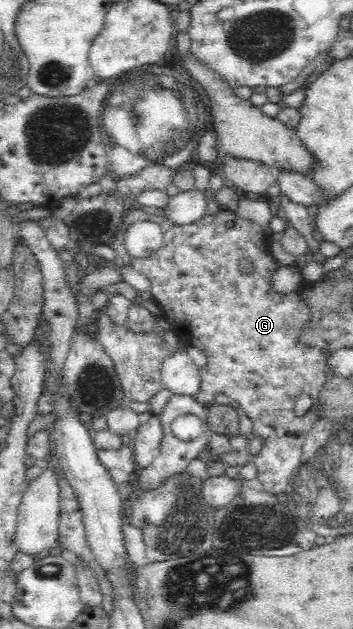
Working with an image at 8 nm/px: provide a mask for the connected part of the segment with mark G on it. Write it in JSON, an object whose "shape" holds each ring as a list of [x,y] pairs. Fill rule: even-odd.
{"shape":[[[135,206],[131,211],[129,211],[129,213],[127,213],[127,217],[123,219],[123,223],[124,227],[116,235],[116,238],[113,240],[111,245],[116,253],[112,265],[117,267],[119,270],[125,266],[131,266],[135,272],[145,276],[145,278],[149,280],[149,284],[151,284],[149,291],[151,292],[151,295],[153,295],[151,301],[152,307],[160,312],[161,316],[171,323],[172,329],[179,340],[184,340],[189,346],[201,349],[201,351],[203,351],[203,353],[207,356],[207,364],[200,367],[202,386],[200,392],[197,393],[195,397],[196,400],[199,403],[202,403],[203,406],[207,407],[214,403],[214,396],[219,393],[225,394],[231,399],[231,401],[234,400],[239,403],[243,412],[245,412],[245,415],[249,417],[253,423],[253,434],[257,437],[261,436],[261,438],[265,438],[265,440],[267,440],[265,441],[265,444],[263,444],[261,452],[257,454],[257,457],[254,459],[254,465],[257,468],[257,480],[261,482],[264,491],[269,492],[269,494],[276,496],[278,493],[285,492],[288,489],[289,481],[293,476],[293,471],[298,467],[297,465],[301,463],[303,445],[305,444],[307,437],[309,437],[309,433],[311,433],[313,425],[315,425],[315,422],[318,420],[318,411],[320,409],[320,391],[323,389],[326,382],[326,375],[325,372],[323,372],[326,356],[319,348],[305,346],[297,340],[298,334],[301,333],[302,322],[309,317],[309,312],[307,312],[305,304],[301,304],[301,300],[298,299],[300,293],[290,293],[289,295],[283,296],[271,290],[271,275],[273,275],[273,271],[277,269],[277,262],[269,256],[269,247],[267,247],[271,237],[260,224],[257,224],[253,220],[243,219],[243,217],[239,217],[239,215],[235,215],[233,211],[228,211],[225,208],[221,209],[221,211],[216,215],[206,214],[203,218],[194,221],[192,224],[178,226],[163,220],[163,218],[159,217],[159,215],[156,216],[153,214],[147,214],[138,206]],[[141,220],[150,220],[158,223],[162,229],[164,240],[162,246],[157,249],[153,255],[149,255],[149,257],[131,257],[124,244],[126,229],[132,223]],[[242,258],[246,258],[254,265],[254,271],[252,274],[246,274],[240,271],[239,265]],[[301,395],[309,395],[312,399],[313,405],[307,413],[305,413],[305,415],[298,417],[294,411],[295,401],[297,401]]]}

